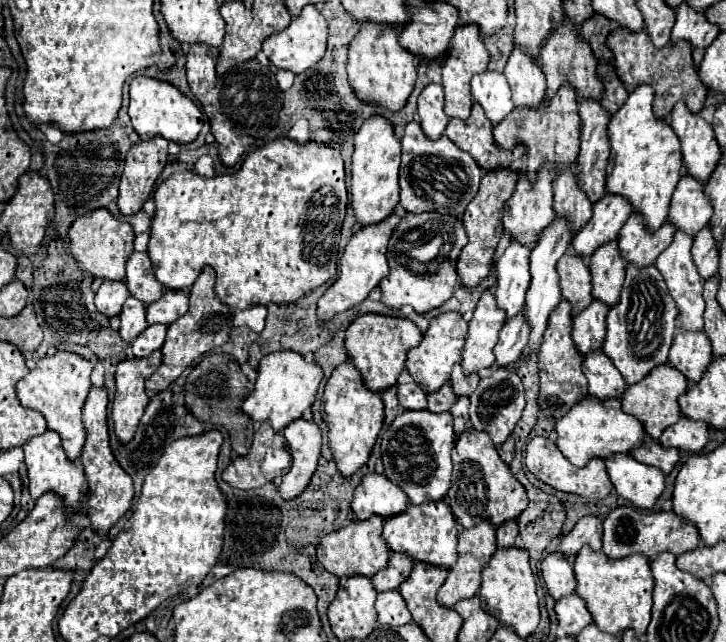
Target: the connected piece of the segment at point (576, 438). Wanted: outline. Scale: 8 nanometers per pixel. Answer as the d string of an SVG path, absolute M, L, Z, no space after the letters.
M592 395L582 399L560 421L556 421L556 431L558 431L556 445L574 467L584 467L594 457L608 459L610 455L616 453L628 455L634 447L640 447L642 439L646 437L638 419L626 415L620 409L618 399L596 399Z

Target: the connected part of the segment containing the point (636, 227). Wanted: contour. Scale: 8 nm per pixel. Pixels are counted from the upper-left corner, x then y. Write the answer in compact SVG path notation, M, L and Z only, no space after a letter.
M632 213L620 231L618 249L626 263L632 263L636 267L650 267L656 263L658 255L672 243L672 237L674 227L670 223L664 223L650 235L644 221L636 213Z

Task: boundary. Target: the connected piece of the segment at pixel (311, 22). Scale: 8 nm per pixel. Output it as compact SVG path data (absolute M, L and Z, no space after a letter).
M306 5L298 17L292 17L290 27L286 27L282 33L276 33L266 39L266 43L262 45L262 51L268 55L270 63L276 69L292 71L298 75L298 73L304 73L306 69L310 69L312 65L316 65L324 57L326 37L328 37L328 25L326 25L324 17L320 15L320 11L314 5Z

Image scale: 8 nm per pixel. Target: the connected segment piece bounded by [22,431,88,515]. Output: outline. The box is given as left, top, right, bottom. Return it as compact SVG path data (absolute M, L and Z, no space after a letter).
M46 431L46 433L38 435L36 439L30 439L22 449L24 449L24 455L26 455L26 467L28 467L28 479L30 479L30 487L28 489L30 489L32 499L38 499L44 493L52 491L52 493L62 497L64 511L68 515L78 511L82 507L82 501L84 501L86 493L88 493L86 491L88 483L86 483L86 477L84 477L80 461L70 461L66 457L58 433Z

